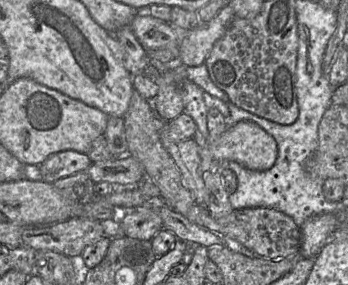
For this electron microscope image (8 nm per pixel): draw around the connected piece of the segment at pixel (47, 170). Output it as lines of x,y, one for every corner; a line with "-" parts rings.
73,150
61,151
50,155
39,165
41,180
54,184
59,179
86,172
92,161
87,154

